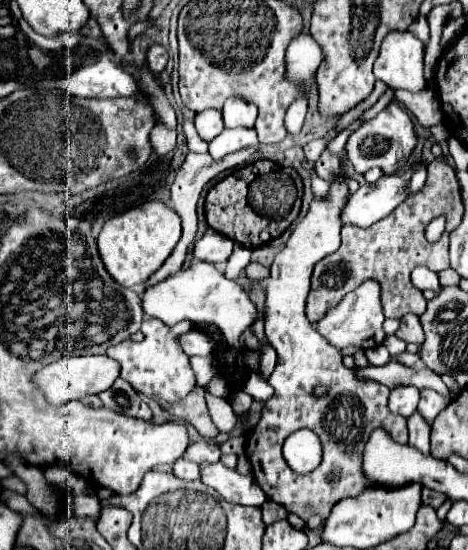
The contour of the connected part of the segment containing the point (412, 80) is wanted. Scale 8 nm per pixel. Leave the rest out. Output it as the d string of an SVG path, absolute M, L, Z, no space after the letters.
M394 31L382 43L380 57L374 65L376 79L392 89L406 89L412 93L426 89L424 79L424 47L408 31Z

